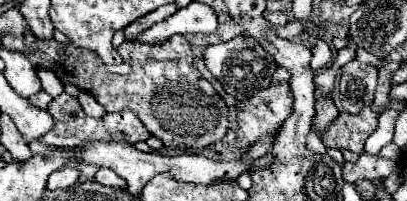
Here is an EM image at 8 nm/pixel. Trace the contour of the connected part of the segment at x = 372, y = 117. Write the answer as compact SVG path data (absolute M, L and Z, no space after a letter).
M372 107L360 111L358 115L350 115L346 111L330 125L326 133L326 145L336 149L350 149L354 153L364 151L364 141L372 135L378 125L378 113Z

